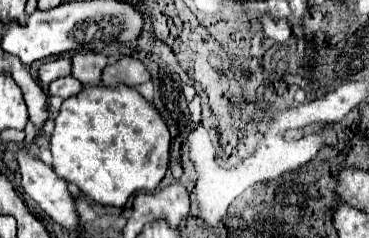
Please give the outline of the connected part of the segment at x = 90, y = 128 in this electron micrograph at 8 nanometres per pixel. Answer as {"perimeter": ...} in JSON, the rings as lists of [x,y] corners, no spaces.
{"perimeter":[[[128,85],[84,87],[78,95],[72,95],[68,101],[62,103],[52,133],[54,171],[68,183],[78,185],[84,197],[100,205],[112,205],[112,207],[124,207],[132,193],[154,191],[166,175],[168,151],[170,151],[170,131],[164,119],[150,101],[146,101],[136,89]]]}

